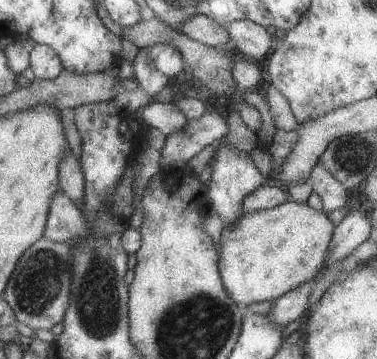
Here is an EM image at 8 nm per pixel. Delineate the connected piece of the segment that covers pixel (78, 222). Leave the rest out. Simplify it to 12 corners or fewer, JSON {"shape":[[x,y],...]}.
{"shape":[[60,189],[49,202],[42,236],[87,238],[81,210]]}

